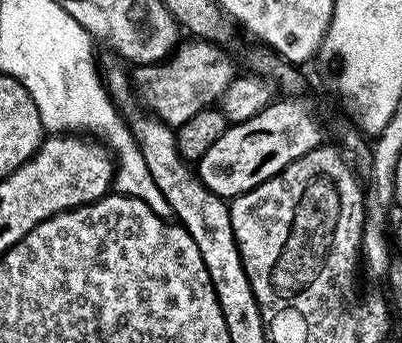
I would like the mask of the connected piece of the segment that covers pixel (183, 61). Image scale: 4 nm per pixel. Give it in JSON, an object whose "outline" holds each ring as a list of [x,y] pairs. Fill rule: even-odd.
{"outline":[[[199,38],[189,42],[193,43],[182,42],[180,53],[174,54],[168,61],[137,65],[131,71],[138,100],[168,127],[174,129],[181,127],[183,121],[195,117],[195,113],[203,108],[214,106],[235,77],[233,59],[224,51],[224,46]]]}

